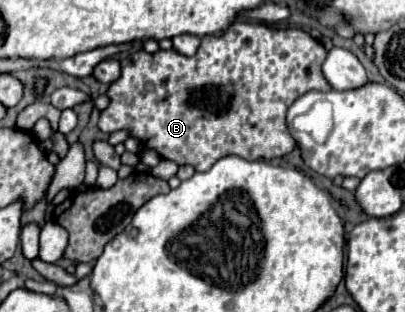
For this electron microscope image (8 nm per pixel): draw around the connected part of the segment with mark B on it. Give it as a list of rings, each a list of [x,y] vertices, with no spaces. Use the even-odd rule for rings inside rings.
[[[235,21],[219,37],[217,35],[205,35],[201,39],[199,51],[191,57],[181,55],[175,49],[157,51],[153,55],[145,53],[145,51],[137,51],[137,53],[125,57],[125,59],[121,59],[121,77],[115,83],[111,83],[111,87],[107,91],[107,95],[111,97],[111,103],[105,111],[101,111],[99,127],[105,133],[113,133],[113,131],[119,131],[119,129],[129,129],[133,137],[137,137],[149,149],[155,149],[159,155],[163,155],[163,159],[175,161],[177,165],[193,165],[195,171],[205,171],[213,163],[217,163],[221,157],[227,157],[227,155],[237,155],[237,157],[243,157],[247,161],[259,161],[259,159],[271,161],[273,157],[283,157],[297,147],[295,139],[291,137],[291,133],[287,129],[287,109],[289,109],[289,105],[293,105],[293,101],[297,101],[297,97],[305,95],[307,91],[331,89],[331,85],[325,81],[325,77],[321,73],[321,61],[325,61],[325,53],[327,53],[327,49],[303,29],[271,29],[263,23],[247,23],[247,21]]]

